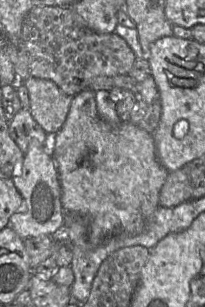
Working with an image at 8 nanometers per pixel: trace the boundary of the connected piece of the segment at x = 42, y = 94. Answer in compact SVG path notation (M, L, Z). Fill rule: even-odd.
M29 78L23 81L29 92L34 120L47 134L56 134L67 118L71 98L51 80Z

